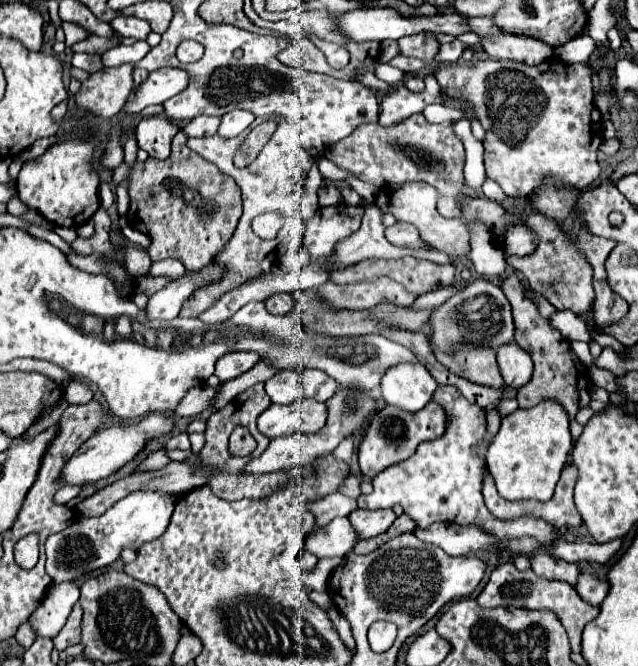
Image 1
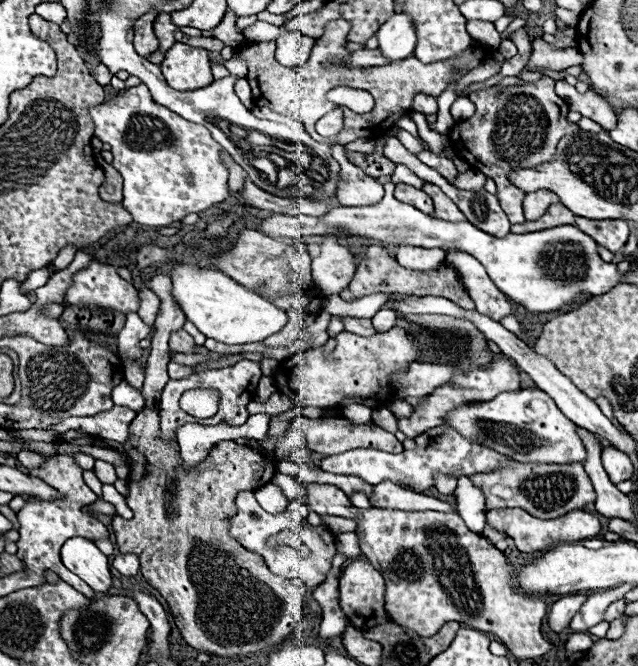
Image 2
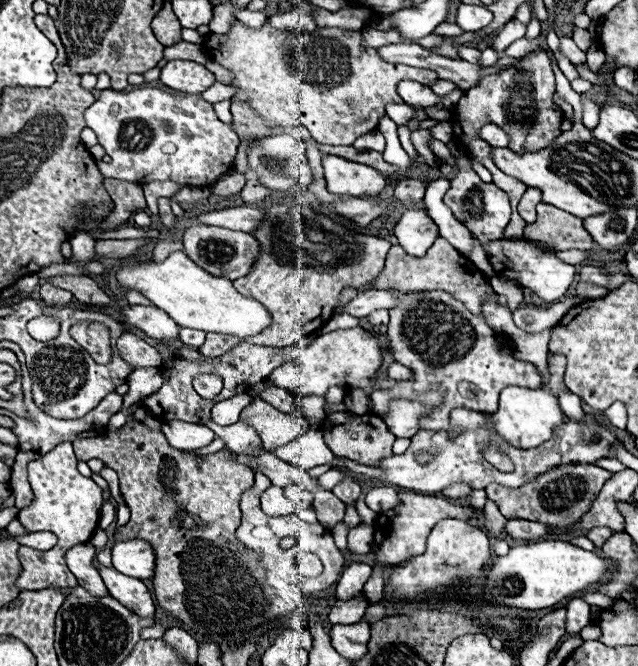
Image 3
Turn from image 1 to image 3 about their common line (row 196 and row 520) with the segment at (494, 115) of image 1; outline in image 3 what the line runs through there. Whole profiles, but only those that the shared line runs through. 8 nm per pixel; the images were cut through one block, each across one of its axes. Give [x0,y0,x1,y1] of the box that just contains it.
[506,520,548,540]

